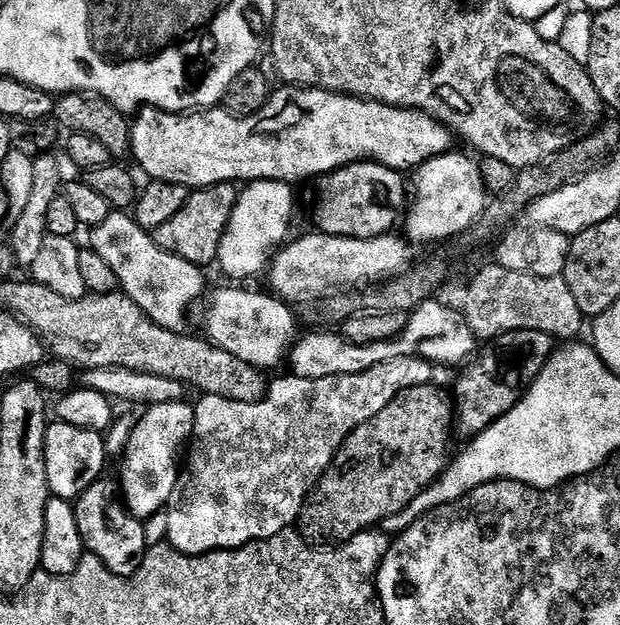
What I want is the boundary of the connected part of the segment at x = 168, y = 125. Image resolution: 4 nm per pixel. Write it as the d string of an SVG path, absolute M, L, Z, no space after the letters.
M285 86L282 90L273 90L267 99L267 103L257 112L256 115L237 118L224 109L201 109L195 113L169 113L159 111L157 107L144 107L135 116L134 122L130 127L130 148L132 155L136 158L136 163L148 174L149 180L160 180L164 183L173 183L189 189L203 189L215 187L217 183L235 184L236 179L243 181L255 181L257 179L276 179L280 183L296 185L299 179L315 180L321 175L329 175L339 167L345 167L348 163L359 163L361 161L371 161L380 163L384 167L389 167L392 171L401 173L415 172L416 168L421 167L426 161L437 159L439 155L449 154L453 150L453 132L449 131L443 123L438 122L435 117L428 115L424 111L413 111L411 107L392 107L388 103L378 103L374 99L361 99L353 95L341 95L325 90L311 90L303 87Z

